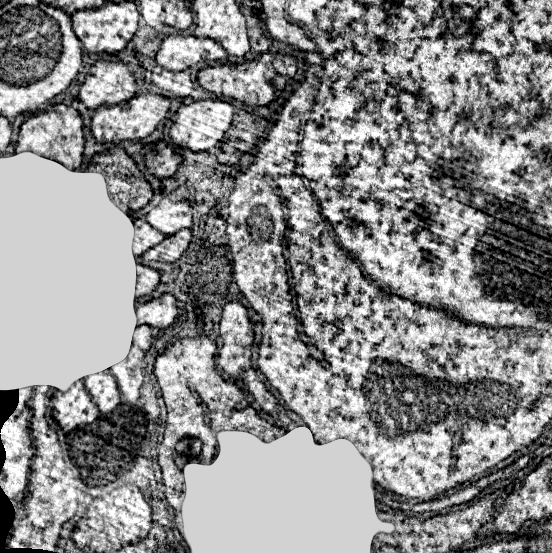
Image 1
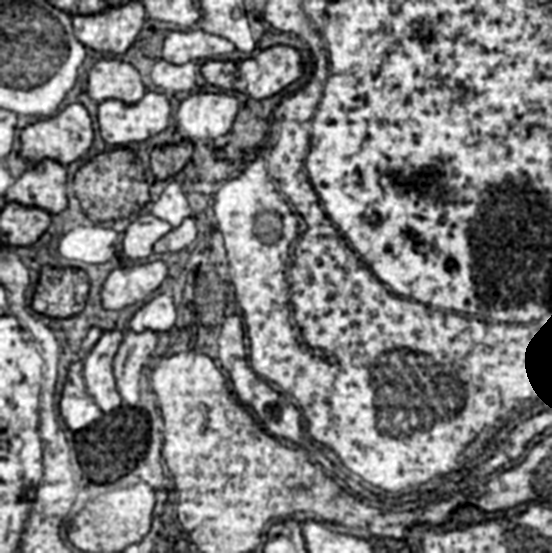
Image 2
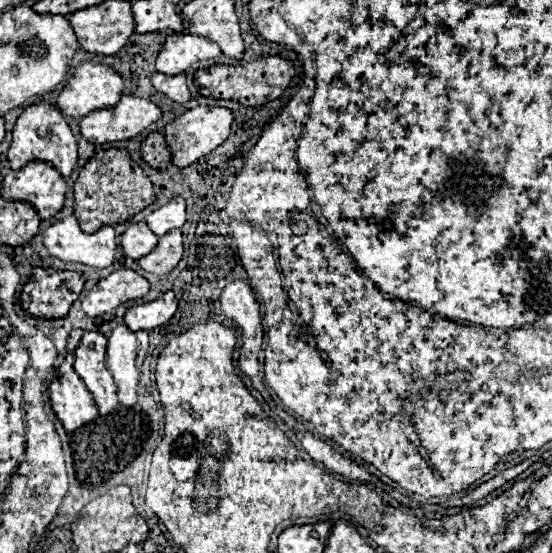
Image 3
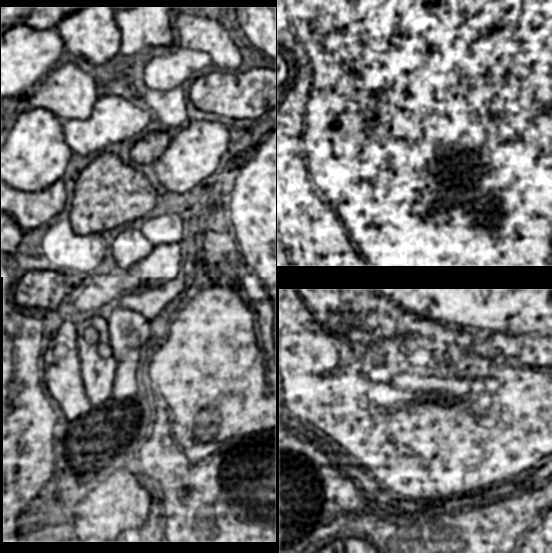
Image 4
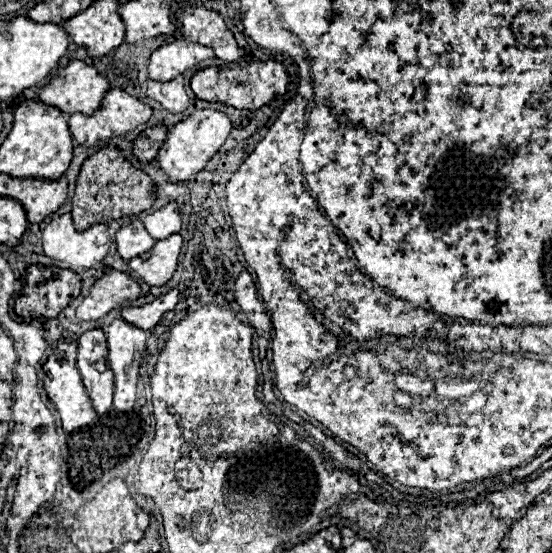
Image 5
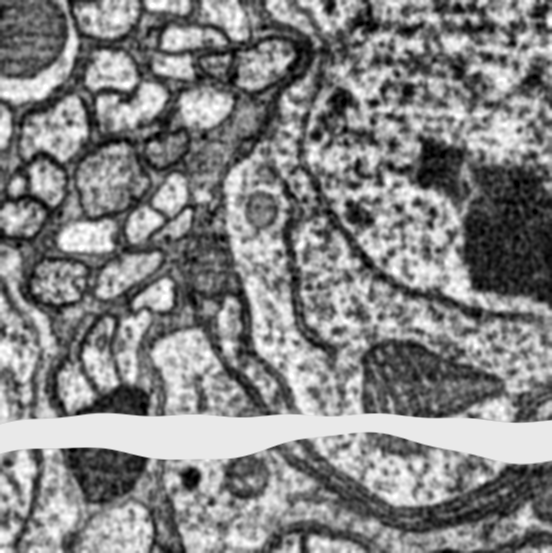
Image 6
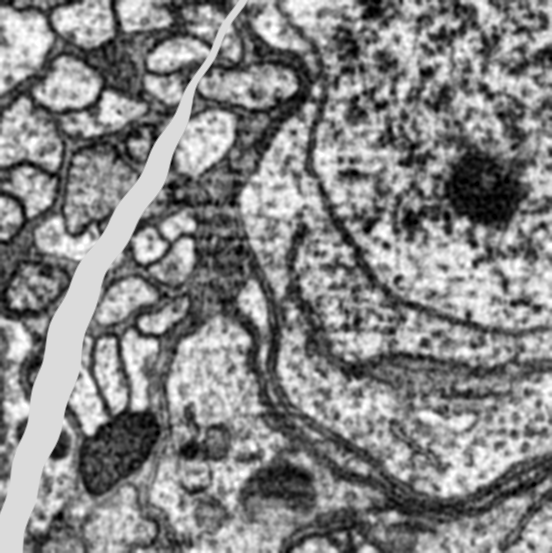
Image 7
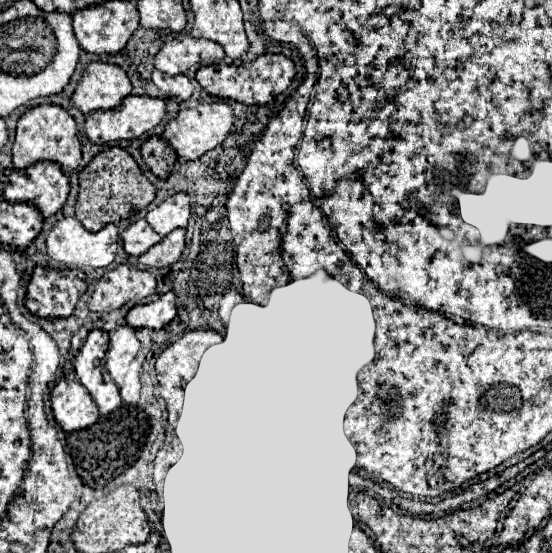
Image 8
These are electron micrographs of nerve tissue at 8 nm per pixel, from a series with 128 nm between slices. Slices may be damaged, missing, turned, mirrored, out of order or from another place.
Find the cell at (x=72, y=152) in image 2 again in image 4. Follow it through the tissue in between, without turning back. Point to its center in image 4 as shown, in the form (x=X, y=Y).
(x=35, y=155)

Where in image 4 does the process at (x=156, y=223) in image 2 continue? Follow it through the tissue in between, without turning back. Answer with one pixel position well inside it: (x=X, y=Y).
(x=131, y=246)

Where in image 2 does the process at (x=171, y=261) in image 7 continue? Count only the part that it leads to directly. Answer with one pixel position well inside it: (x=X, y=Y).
(x=178, y=240)

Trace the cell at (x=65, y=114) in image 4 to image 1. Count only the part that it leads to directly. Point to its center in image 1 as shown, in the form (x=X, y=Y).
(x=109, y=83)

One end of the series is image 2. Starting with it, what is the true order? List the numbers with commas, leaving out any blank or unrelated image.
2, 6, 1, 8, 3, 7, 5, 4

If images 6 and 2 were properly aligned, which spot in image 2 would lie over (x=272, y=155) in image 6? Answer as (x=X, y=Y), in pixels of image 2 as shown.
(x=273, y=169)

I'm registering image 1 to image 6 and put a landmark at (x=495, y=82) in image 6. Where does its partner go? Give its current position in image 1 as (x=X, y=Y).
(x=496, y=99)

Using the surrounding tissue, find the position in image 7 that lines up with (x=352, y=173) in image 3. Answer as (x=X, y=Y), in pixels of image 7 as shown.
(x=367, y=179)

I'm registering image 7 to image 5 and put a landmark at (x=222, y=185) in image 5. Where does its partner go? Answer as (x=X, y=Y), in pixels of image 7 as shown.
(x=235, y=190)

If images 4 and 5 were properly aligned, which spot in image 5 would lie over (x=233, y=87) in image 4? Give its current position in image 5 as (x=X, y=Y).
(x=233, y=80)

